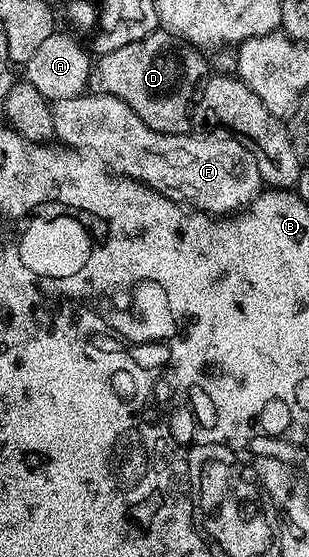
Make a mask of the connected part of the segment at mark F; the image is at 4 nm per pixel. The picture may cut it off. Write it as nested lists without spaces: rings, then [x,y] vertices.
[[[84,93],[74,95],[71,99],[57,99],[51,103],[51,113],[55,139],[60,144],[74,147],[88,156],[96,155],[108,172],[126,175],[127,178],[144,183],[157,193],[169,197],[175,203],[182,203],[212,217],[227,217],[244,210],[264,186],[253,153],[249,153],[249,149],[245,149],[245,145],[241,145],[236,139],[218,139],[215,136],[218,134],[215,133],[170,135],[157,129],[149,129],[149,125],[145,125],[145,121],[141,121],[141,117],[137,117],[137,113],[117,97]]]

